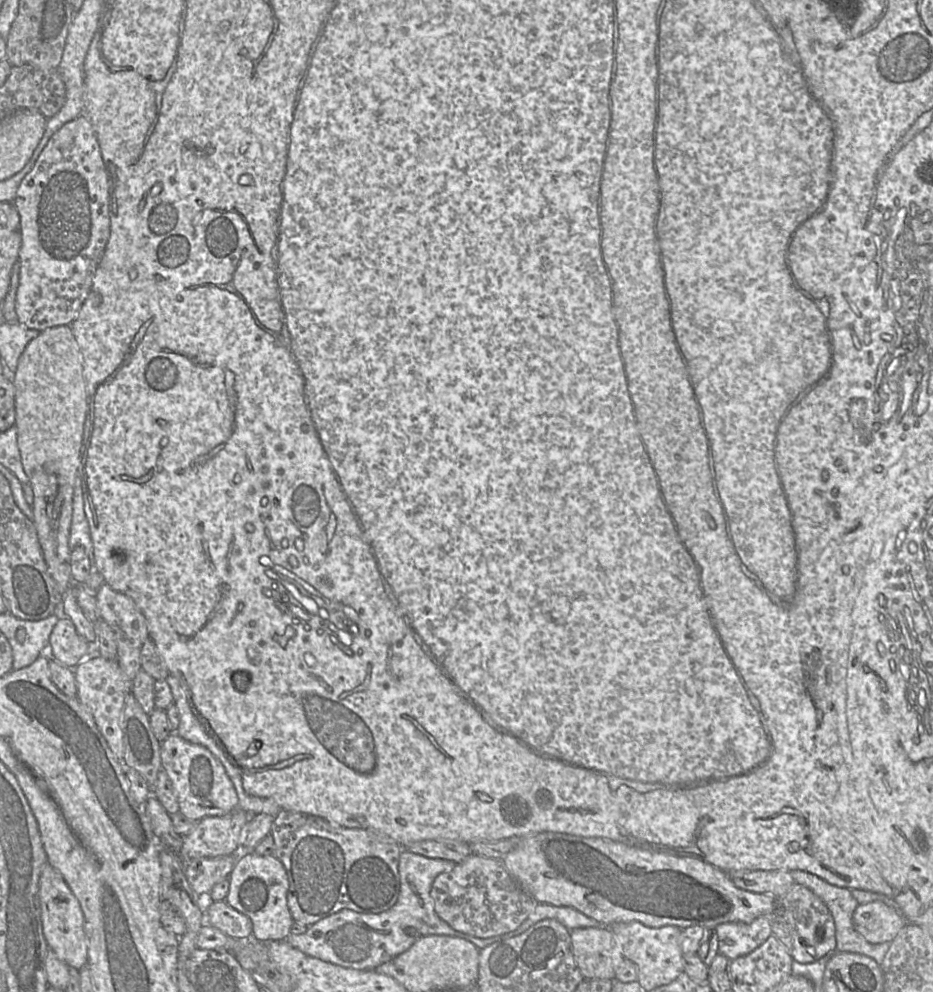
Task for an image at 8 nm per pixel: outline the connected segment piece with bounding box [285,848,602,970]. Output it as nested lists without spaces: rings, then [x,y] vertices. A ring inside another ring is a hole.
[[[403,848],[398,865],[400,891],[396,903],[390,909],[379,914],[341,910],[317,921],[302,934],[290,934],[285,941],[301,952],[325,962],[356,970],[374,970],[408,950],[420,936],[458,937],[470,941],[481,950],[494,942],[519,935],[543,919],[555,919],[569,931],[577,928],[602,927],[601,923],[574,908],[536,902],[528,918],[511,932],[489,938],[478,938],[459,932],[436,914],[434,901],[430,895],[435,878],[441,873],[450,871],[455,865],[456,863],[450,860],[428,858]],[[408,927],[415,928],[419,935],[408,935],[406,933]]]

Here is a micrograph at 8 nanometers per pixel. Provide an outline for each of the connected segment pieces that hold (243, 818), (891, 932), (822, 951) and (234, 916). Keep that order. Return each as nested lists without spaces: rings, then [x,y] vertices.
[[[237,807],[225,816],[208,816],[196,828],[183,836],[179,855],[185,863],[198,858],[236,855],[243,827],[255,815]]]
[[[882,901],[859,904],[852,920],[856,932],[871,944],[892,942],[907,924],[898,908]]]
[[[795,882],[785,895],[775,898],[776,903],[771,914],[772,935],[782,942],[793,961],[801,964],[814,963],[828,953],[836,952],[834,919],[817,895]]]
[[[225,900],[208,903],[204,910],[204,922],[230,937],[235,937],[235,932],[238,932],[238,938],[252,936],[251,920]]]

